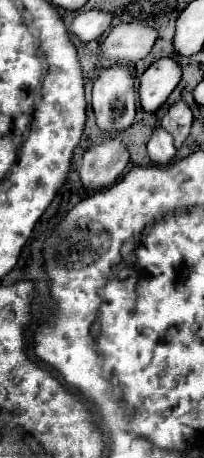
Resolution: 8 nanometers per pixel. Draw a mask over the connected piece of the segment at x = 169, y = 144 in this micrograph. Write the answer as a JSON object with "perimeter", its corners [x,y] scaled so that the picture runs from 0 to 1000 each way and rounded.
{"perimeter":[[[765,277],[735,308],[725,308],[725,338],[735,338],[745,356],[824,360],[843,352],[853,334],[863,334],[863,321],[853,321],[833,290],[794,277]]]}

